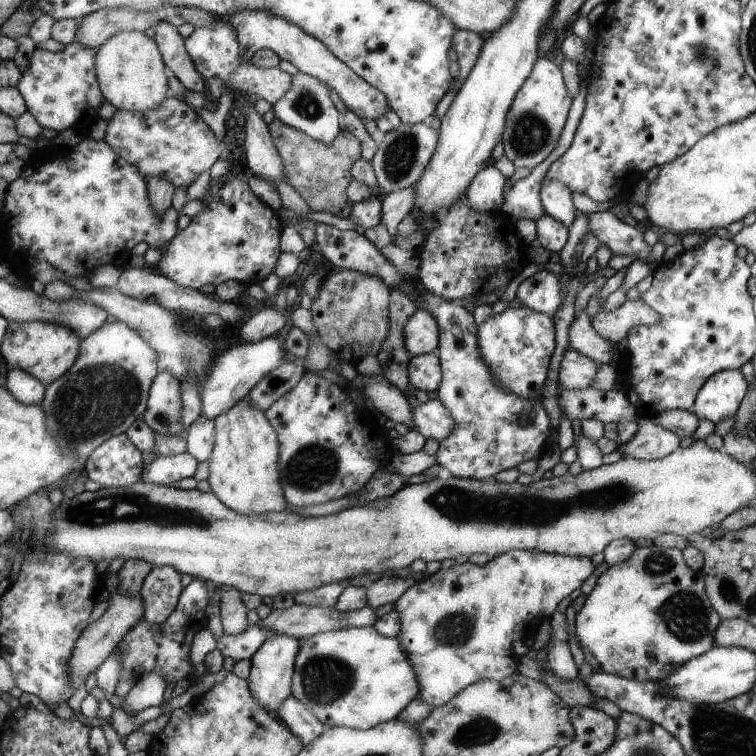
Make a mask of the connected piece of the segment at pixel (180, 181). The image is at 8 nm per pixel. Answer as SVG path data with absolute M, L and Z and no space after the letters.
M168 96L156 108L148 111L127 111L117 109L114 116L107 122L107 133L103 139L121 157L125 157L132 165L136 165L146 178L150 175L164 177L175 188L184 186L188 188L201 172L208 170L214 164L214 132L210 130L204 119L196 114L195 108L181 102L173 96Z

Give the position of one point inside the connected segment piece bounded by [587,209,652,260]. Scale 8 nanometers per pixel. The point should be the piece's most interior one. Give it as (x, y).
(622, 239)

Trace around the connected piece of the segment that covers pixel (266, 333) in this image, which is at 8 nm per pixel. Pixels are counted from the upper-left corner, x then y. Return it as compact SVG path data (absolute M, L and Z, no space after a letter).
M270 306L257 314L251 314L249 319L240 327L242 343L251 343L268 338L278 333L288 320L280 312L271 310Z

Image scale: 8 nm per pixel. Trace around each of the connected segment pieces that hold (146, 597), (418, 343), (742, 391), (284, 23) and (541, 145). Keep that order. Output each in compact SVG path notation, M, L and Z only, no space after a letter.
M164 565L154 567L152 572L144 579L140 597L143 600L143 618L150 624L162 624L176 611L179 597L183 591L180 579L182 573L173 569L173 566Z
M416 309L408 318L403 331L405 347L412 357L432 353L439 346L441 332L438 321L427 310Z
M726 369L712 375L697 396L694 413L715 425L735 416L748 392L740 369Z
M250 9L236 11L227 20L238 33L240 52L244 59L250 61L254 53L260 49L273 50L279 54L282 61L294 64L300 73L313 76L326 84L328 88L334 89L343 100L347 110L356 113L362 120L377 121L391 110L390 101L383 92L380 92L380 89L368 84L368 81L358 76L351 66L344 64L344 61L340 60L321 40L304 32L303 28L292 21L276 16L274 13Z
M540 54L534 70L512 103L507 116L506 130L501 139L505 150L504 155L512 161L515 167L533 169L551 154L566 124L571 102L572 97L562 69Z

